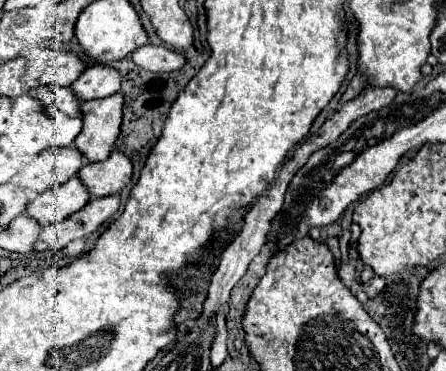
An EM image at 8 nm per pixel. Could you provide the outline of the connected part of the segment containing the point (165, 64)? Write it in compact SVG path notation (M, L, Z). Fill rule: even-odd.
M143 45L133 55L131 61L151 73L163 73L163 71L175 71L185 65L185 57L173 49L167 49L163 45Z

